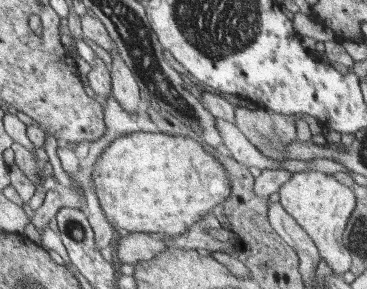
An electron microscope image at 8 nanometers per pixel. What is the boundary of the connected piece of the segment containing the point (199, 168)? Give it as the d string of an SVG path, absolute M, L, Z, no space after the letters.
M133 132L115 140L95 163L91 168L94 191L107 222L118 234L176 237L232 196L224 164L193 137Z

